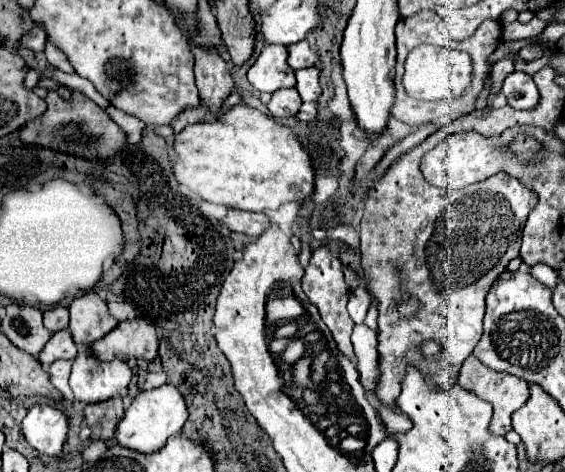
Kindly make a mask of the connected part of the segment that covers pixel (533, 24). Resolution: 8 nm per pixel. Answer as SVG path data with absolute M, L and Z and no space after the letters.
M534 17L530 23L520 23L520 21L514 21L514 23L504 23L502 25L502 39L504 41L516 41L516 39L530 39L530 37L536 37L538 33L542 33L546 25L542 21L538 21L538 17Z

